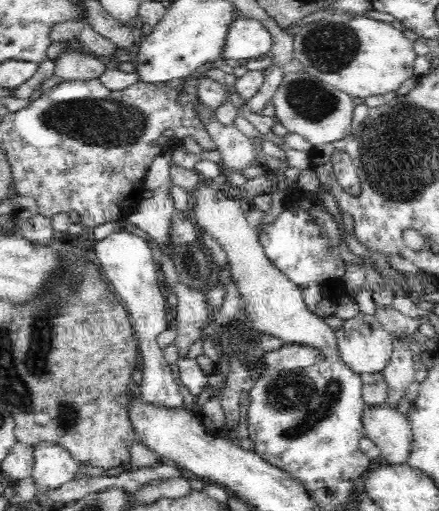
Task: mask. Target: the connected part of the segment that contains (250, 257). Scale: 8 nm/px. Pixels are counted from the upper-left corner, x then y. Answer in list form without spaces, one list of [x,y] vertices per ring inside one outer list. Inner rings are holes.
[[[203,179],[190,193],[191,198],[194,197],[195,224],[201,232],[211,234],[208,241],[210,244],[222,247],[229,256],[225,275],[237,282],[245,312],[255,324],[255,328],[261,330],[261,333],[281,338],[285,345],[297,344],[319,349],[321,362],[341,362],[336,332],[323,318],[307,309],[303,293],[299,291],[298,286],[289,281],[289,277],[267,258],[260,240],[257,240],[257,229],[247,223],[246,210],[239,208],[241,202],[229,199],[222,189]]]

